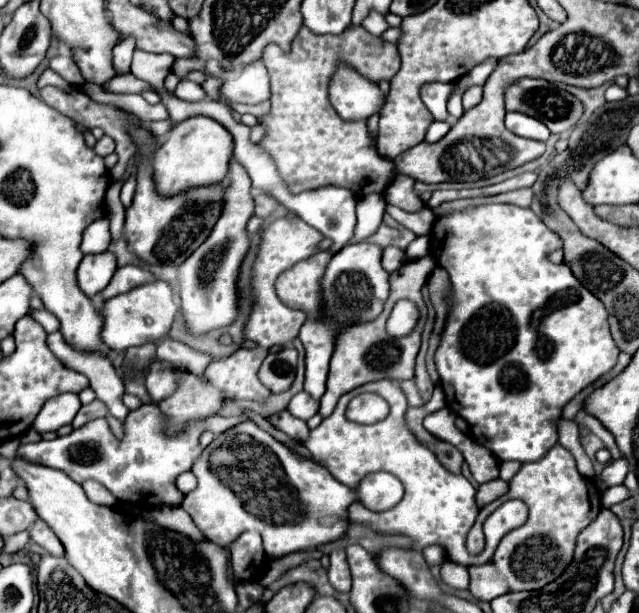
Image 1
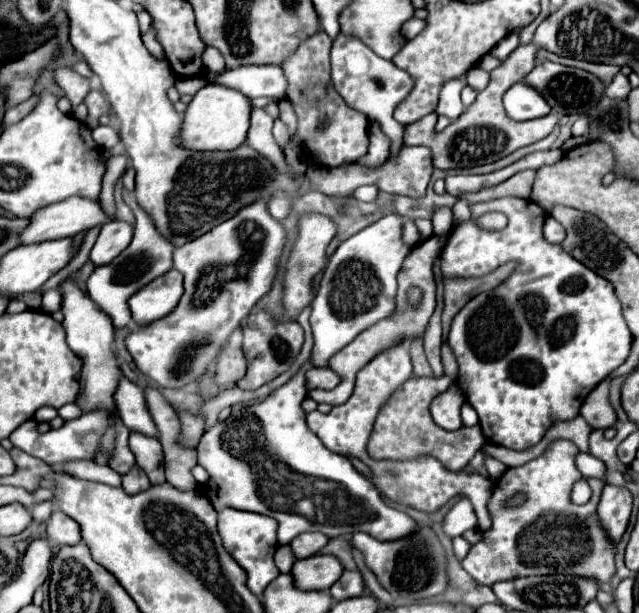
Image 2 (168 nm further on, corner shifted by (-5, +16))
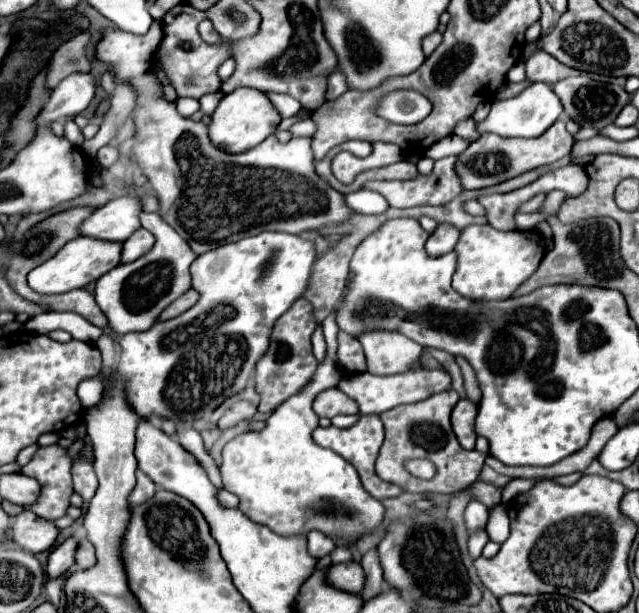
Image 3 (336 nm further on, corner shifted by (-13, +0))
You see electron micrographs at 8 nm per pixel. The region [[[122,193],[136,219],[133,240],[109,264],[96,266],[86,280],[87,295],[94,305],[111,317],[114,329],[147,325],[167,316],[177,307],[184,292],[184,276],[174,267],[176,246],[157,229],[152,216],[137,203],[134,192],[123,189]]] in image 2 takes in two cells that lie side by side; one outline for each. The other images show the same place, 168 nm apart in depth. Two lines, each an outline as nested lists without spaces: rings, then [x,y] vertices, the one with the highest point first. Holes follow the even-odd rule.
[[[123,189],[122,193],[124,202],[126,202],[128,208],[131,208],[134,219],[136,219],[133,240],[121,254],[114,256],[109,264],[96,266],[86,280],[87,295],[93,300],[94,305],[98,306],[105,315],[111,317],[114,329],[124,328],[125,326],[133,328],[134,321],[128,304],[130,297],[140,292],[147,284],[154,282],[159,276],[164,276],[165,273],[169,273],[173,269],[174,250],[176,250],[173,242],[170,242],[157,229],[152,216],[137,203],[134,192]]]
[[[175,267],[130,297],[128,304],[135,326],[167,316],[184,292],[184,276]]]

